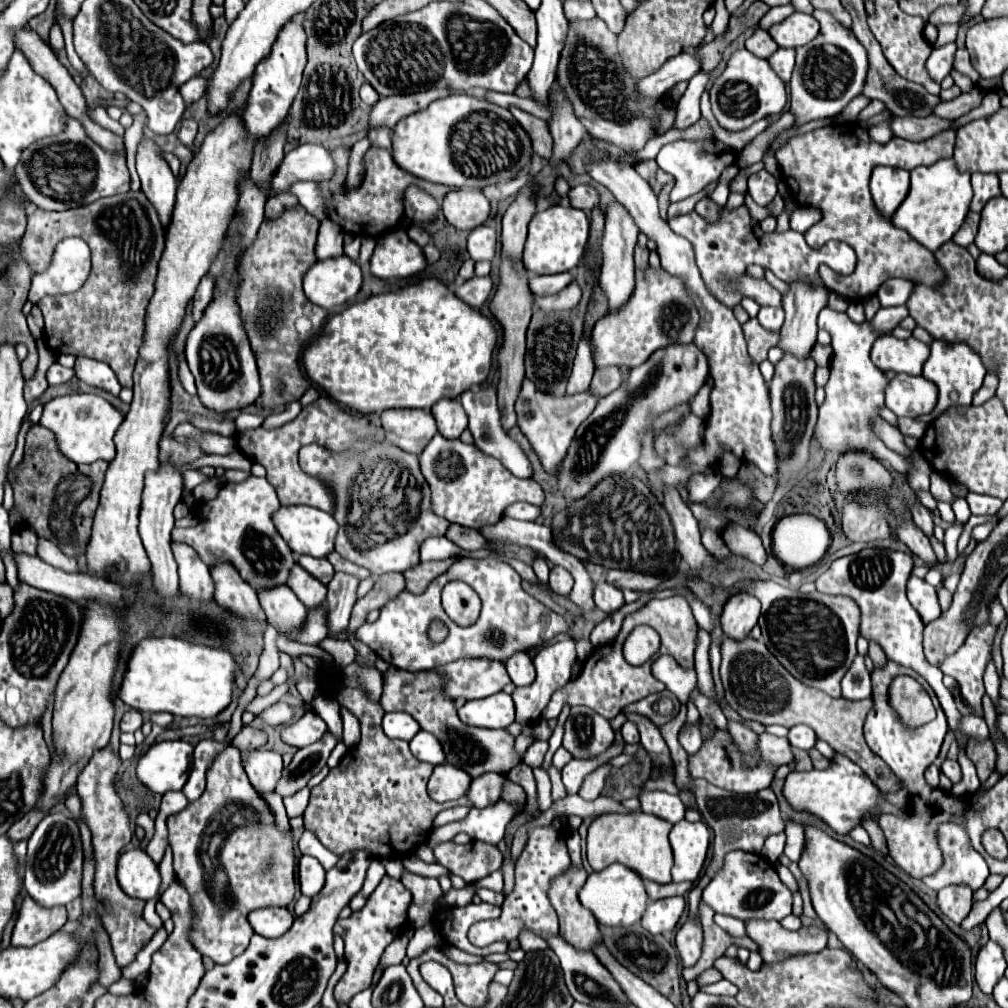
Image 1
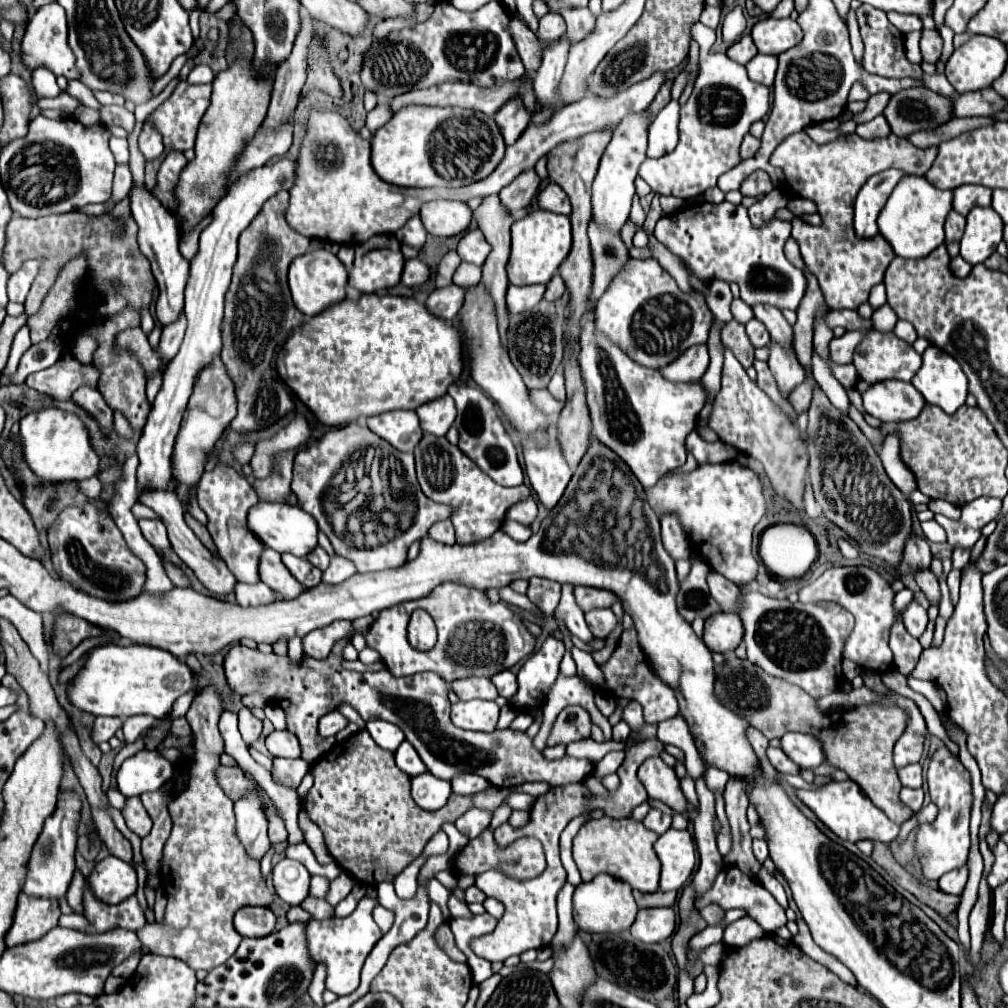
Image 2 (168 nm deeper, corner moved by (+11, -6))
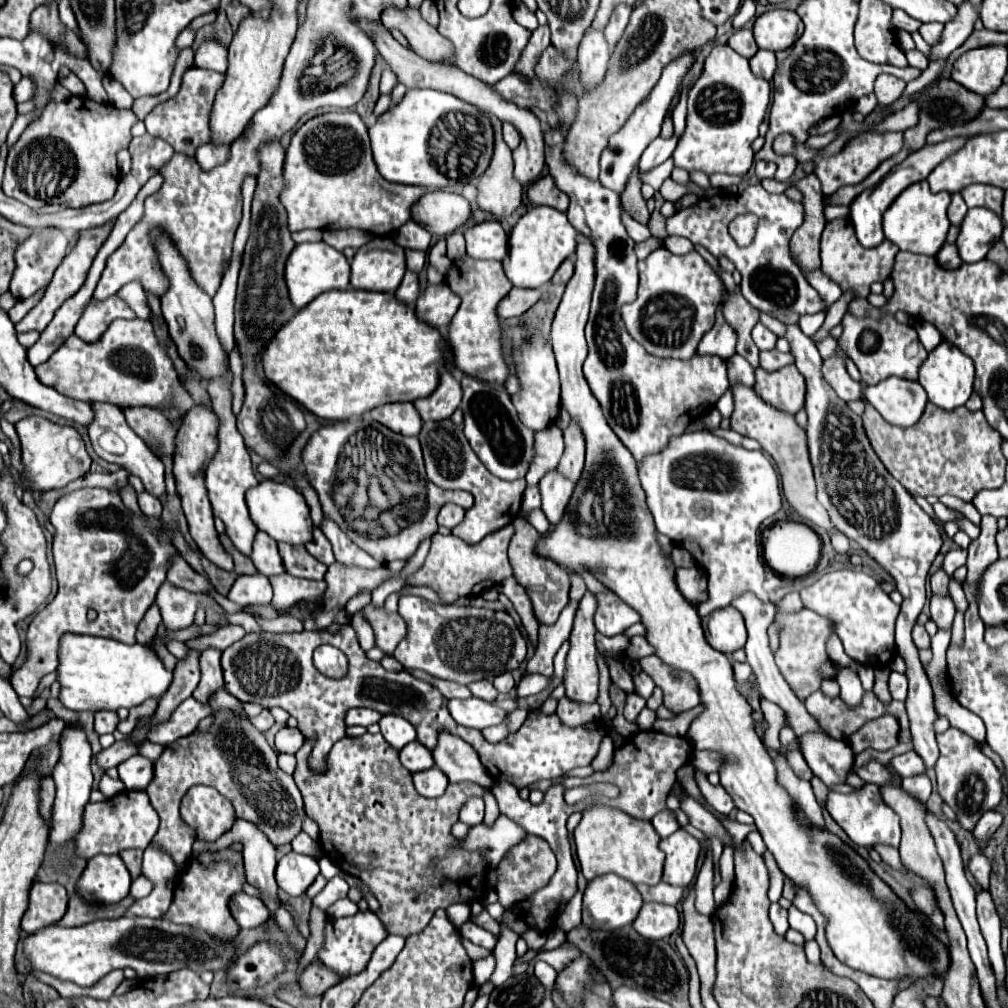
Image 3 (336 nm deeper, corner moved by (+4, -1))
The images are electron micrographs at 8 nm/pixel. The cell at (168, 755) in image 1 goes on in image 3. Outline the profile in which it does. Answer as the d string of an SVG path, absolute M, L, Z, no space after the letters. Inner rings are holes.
M134 755L118 765L118 773L128 791L146 789L146 785L154 777L154 765L150 759L142 757L142 755Z

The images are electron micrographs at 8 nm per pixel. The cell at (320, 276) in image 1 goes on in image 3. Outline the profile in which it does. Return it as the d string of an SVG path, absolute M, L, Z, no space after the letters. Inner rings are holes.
M318 241L318 243L300 243L292 249L290 257L286 259L286 287L290 293L290 301L296 309L302 309L308 305L314 297L318 297L324 291L332 289L348 289L350 279L350 263L344 257L342 251L336 251L334 247Z

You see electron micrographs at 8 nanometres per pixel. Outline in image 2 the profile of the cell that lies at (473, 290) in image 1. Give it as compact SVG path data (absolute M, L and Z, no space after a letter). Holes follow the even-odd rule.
M451 284L447 288L433 290L427 298L427 308L431 314L451 322L459 314L463 302L465 302L465 288Z

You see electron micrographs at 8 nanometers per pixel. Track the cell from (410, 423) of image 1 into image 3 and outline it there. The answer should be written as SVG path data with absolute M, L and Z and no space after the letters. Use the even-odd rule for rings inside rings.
M386 403L370 411L372 419L400 435L418 435L422 419L412 403Z

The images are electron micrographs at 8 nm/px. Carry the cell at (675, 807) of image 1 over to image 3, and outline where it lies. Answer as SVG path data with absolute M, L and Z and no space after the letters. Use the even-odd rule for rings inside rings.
M664 811L658 813L650 823L654 825L654 829L656 829L656 833L658 833L660 837L668 837L668 835L672 835L672 833L678 829L676 819L674 819L670 813L664 813Z

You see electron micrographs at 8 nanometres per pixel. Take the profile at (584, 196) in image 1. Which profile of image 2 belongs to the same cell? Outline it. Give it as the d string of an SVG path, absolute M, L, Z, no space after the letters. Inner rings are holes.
M549 184L547 188L543 188L539 192L537 200L539 200L539 206L543 210L549 210L549 212L555 212L555 214L569 214L571 212L569 198L557 184Z

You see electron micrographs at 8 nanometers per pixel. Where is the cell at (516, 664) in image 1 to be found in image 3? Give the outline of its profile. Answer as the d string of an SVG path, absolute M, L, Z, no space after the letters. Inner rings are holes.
M502 673L494 679L494 687L500 691L500 693L508 693L514 689L514 679L512 679L512 673Z

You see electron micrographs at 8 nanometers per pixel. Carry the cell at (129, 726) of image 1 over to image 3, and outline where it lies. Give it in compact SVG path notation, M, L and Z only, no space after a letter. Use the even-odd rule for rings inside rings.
M94 713L94 729L96 729L98 735L114 733L118 721L120 719L118 719L116 713Z

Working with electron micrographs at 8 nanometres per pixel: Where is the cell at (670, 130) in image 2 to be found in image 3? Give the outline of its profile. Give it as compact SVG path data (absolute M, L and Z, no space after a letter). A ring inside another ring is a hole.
M656 137L656 139L646 147L646 151L644 151L642 157L640 157L640 163L638 163L640 173L646 173L646 171L658 167L660 163L664 163L664 161L672 155L672 151L676 149L676 143L678 143L676 137L670 137L670 139Z

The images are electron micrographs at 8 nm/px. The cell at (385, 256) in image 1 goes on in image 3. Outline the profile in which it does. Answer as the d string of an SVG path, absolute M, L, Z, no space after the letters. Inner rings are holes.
M378 237L360 247L352 259L350 285L362 291L394 293L406 273L404 249L388 237ZM390 247L390 249L374 249Z

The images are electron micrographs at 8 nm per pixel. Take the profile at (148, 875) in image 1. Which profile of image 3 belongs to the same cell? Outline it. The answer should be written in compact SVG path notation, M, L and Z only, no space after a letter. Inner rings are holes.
M96 855L78 877L76 895L88 903L118 903L130 891L130 873L120 855Z

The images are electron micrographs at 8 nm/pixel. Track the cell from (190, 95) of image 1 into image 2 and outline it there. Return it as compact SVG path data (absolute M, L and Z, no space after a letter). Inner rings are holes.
M199 64L199 66L195 66L195 68L191 70L187 82L189 82L189 84L209 84L209 82L213 82L213 72L211 72L209 66Z

